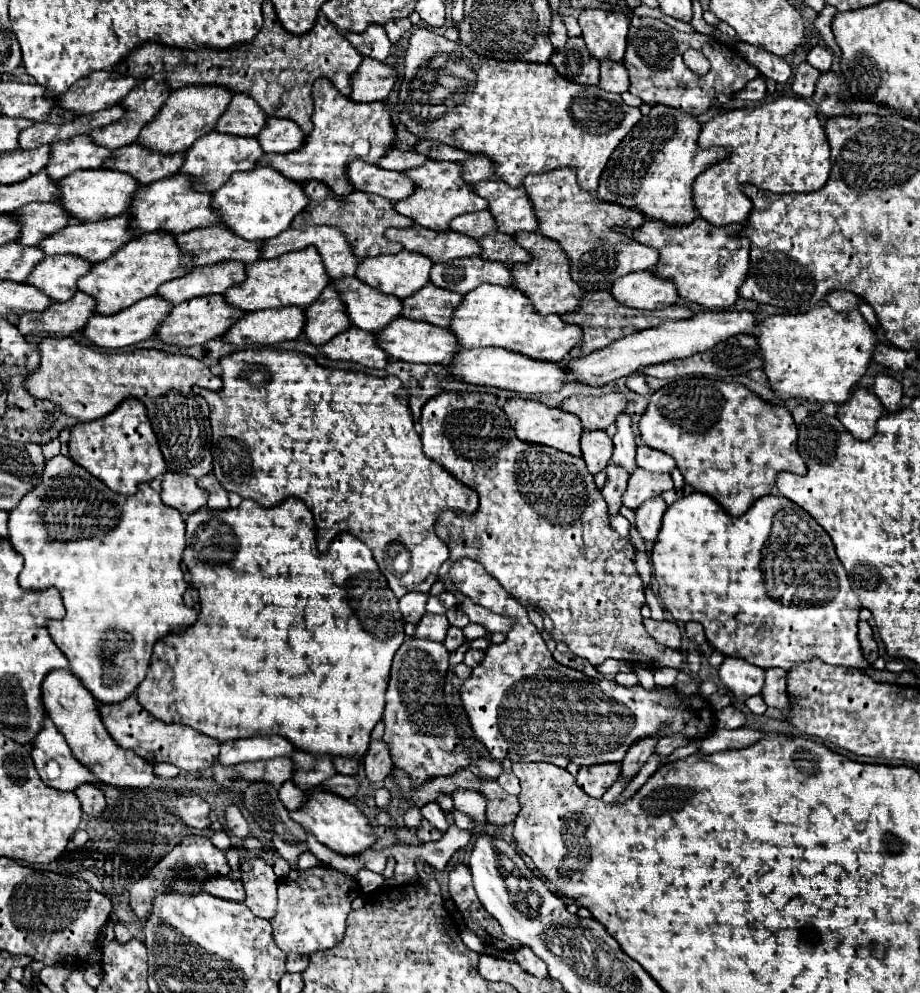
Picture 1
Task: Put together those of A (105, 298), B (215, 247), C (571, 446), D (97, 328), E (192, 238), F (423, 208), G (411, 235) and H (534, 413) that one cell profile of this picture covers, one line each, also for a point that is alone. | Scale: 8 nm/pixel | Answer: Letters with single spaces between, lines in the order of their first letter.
A
B E
C H
D
F
G

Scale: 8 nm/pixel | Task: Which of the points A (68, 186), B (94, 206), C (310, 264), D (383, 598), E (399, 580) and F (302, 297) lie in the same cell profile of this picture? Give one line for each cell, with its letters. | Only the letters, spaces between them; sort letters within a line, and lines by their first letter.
A B
C F
D
E

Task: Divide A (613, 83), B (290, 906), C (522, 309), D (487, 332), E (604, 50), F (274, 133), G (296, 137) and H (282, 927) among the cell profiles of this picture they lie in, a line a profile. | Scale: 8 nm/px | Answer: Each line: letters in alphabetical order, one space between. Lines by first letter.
A
B H
C D
E
F G

